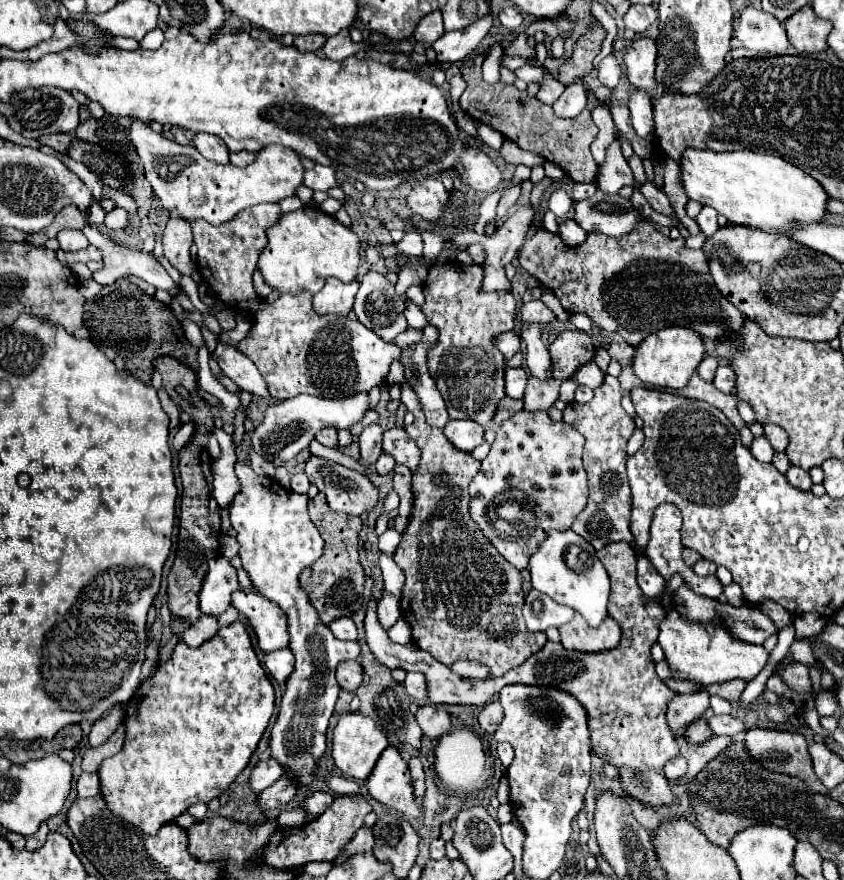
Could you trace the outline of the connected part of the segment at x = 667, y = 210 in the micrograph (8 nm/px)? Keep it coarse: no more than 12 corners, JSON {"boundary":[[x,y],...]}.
{"boundary":[[651,181],[639,185],[651,207],[663,215],[675,217],[673,207],[663,191]]}

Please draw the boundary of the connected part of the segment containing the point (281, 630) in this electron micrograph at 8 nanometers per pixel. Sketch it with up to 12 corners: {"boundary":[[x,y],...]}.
{"boundary":[[249,591],[233,593],[265,653],[289,647],[287,615]]}

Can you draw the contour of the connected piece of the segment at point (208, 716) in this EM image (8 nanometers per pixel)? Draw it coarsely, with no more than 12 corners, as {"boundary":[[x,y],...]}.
{"boundary":[[241,621],[141,683],[99,769],[155,833],[219,797],[269,725]]}

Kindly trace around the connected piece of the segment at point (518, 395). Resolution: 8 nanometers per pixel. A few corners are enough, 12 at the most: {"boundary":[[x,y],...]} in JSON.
{"boundary":[[523,367],[505,371],[511,399],[523,399],[527,373]]}

